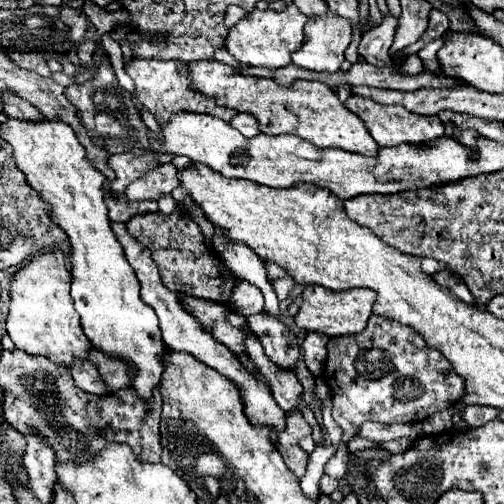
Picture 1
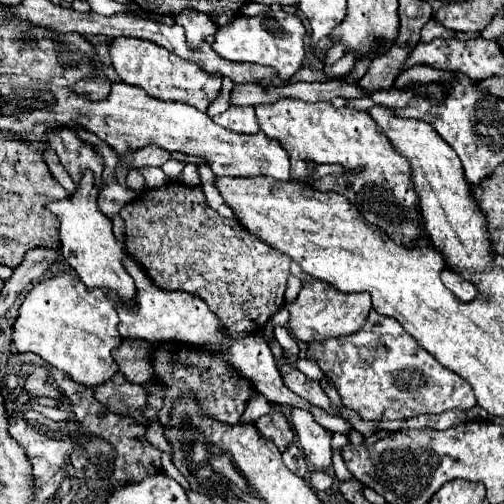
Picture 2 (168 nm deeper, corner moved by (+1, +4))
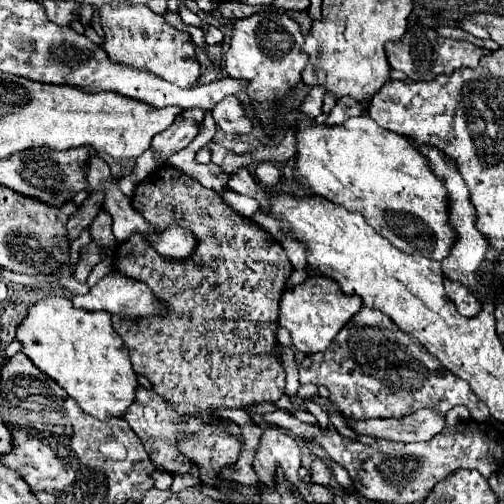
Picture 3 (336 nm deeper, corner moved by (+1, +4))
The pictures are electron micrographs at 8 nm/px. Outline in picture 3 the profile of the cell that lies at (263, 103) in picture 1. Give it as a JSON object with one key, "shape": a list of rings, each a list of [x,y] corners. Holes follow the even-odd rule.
{"shape":[[[300,112],[288,114],[288,124],[298,122],[298,144],[296,144],[296,176],[306,184],[312,194],[318,194],[350,212],[360,212],[364,220],[380,232],[392,246],[408,254],[420,254],[430,260],[444,260],[454,244],[454,228],[448,222],[450,194],[444,180],[434,176],[428,160],[418,154],[418,148],[404,136],[386,132],[374,120],[366,116],[350,118],[338,128],[316,126],[310,118]]]}

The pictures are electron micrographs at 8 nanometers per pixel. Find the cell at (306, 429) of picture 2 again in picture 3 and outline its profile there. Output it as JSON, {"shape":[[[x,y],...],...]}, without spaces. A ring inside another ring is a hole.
{"shape":[[[316,458],[316,460],[312,462],[312,466],[310,466],[310,478],[312,478],[312,482],[316,482],[316,484],[320,484],[320,486],[330,486],[332,474],[330,474],[330,470],[326,468],[326,464],[324,464],[320,458]]]}

